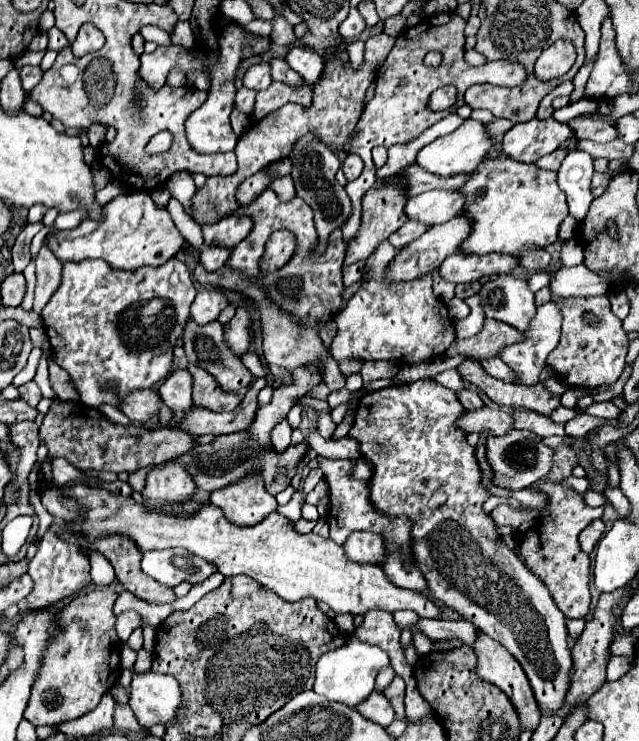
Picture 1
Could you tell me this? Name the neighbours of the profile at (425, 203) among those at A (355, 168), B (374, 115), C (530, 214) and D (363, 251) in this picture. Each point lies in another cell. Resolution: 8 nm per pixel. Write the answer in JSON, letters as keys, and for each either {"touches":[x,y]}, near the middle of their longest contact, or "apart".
{"A":"apart","B":"apart","C":{"touches":[465,200]},"D":{"touches":[405,206]}}

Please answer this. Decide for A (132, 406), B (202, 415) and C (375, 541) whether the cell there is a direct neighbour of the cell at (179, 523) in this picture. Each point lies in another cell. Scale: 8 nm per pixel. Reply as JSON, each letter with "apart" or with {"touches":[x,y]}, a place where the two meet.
{"A":"apart","B":"apart","C":{"touches":[357,562]}}

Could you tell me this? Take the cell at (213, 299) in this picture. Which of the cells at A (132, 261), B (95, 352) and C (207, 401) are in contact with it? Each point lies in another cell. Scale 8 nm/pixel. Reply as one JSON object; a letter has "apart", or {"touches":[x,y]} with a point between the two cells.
{"A":"apart","B":{"touches":[192,303]},"C":"apart"}

